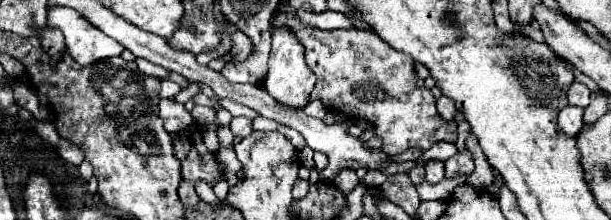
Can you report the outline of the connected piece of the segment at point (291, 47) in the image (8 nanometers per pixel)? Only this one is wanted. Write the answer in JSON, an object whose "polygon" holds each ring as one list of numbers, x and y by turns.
{"polygon":[[273,27,273,43,271,43,271,53,269,53,269,71,265,79,265,89,275,101,289,105,289,107,305,107,309,103,309,93,315,85,315,75,305,63,305,49,295,37,295,33,287,27]]}

